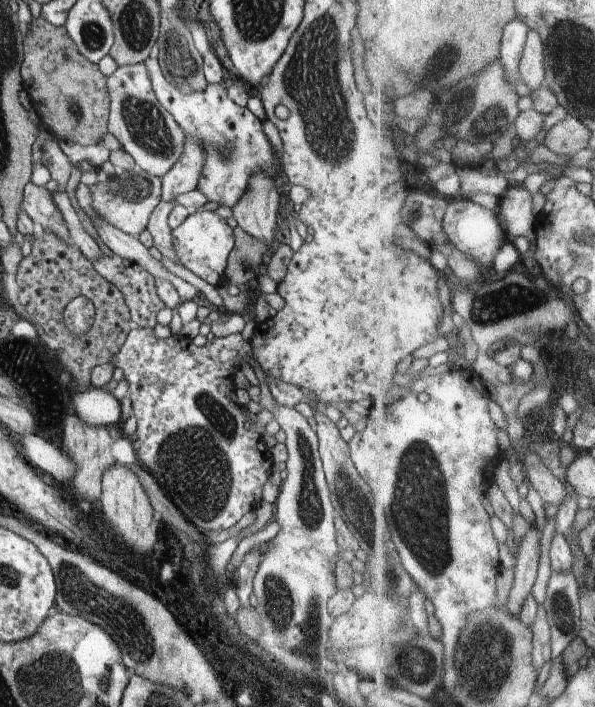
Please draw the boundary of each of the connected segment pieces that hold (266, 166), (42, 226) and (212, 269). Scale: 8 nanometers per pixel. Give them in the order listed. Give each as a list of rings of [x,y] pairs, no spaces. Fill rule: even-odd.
[[[148,57],[143,63],[158,102],[176,119],[186,135],[198,138],[200,144],[206,148],[206,162],[198,179],[197,189],[209,201],[233,208],[240,196],[248,190],[248,180],[252,174],[266,172],[268,176],[275,178],[278,156],[264,133],[263,121],[248,107],[242,108],[232,102],[227,93],[227,85],[207,84],[202,92],[182,94],[166,80],[158,58]]]
[[[29,181],[24,186],[21,210],[33,220],[38,230],[50,230],[56,236],[60,236],[64,242],[72,244],[62,212],[54,204],[48,189],[38,187]]]
[[[199,209],[194,214],[188,215],[180,226],[172,229],[172,248],[178,256],[178,262],[215,287],[227,282],[225,272],[234,245],[233,228],[214,211]]]

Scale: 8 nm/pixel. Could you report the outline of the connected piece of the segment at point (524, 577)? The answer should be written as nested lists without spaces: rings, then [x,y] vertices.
[[[532,525],[532,530],[528,536],[524,536],[522,544],[519,546],[519,557],[516,566],[516,579],[514,587],[510,592],[508,612],[514,616],[522,618],[524,606],[528,598],[534,594],[534,588],[538,584],[538,574],[540,574],[540,554],[542,554],[542,535],[536,530],[536,525]]]

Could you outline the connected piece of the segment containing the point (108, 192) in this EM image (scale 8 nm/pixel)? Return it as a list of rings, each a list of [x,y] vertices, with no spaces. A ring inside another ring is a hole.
[[[138,165],[129,171],[118,171],[114,176],[107,176],[104,182],[98,182],[91,186],[92,204],[89,206],[95,209],[112,226],[120,229],[120,232],[138,236],[147,228],[152,210],[160,204],[161,179],[158,176],[150,175]]]

